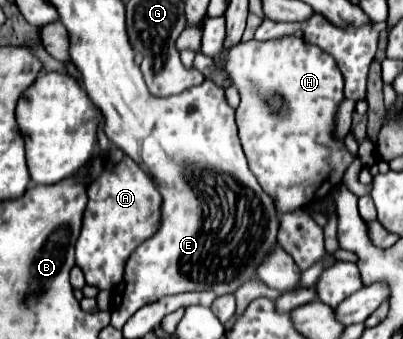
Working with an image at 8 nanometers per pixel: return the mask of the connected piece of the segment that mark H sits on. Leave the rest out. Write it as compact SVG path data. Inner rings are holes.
M206 17L202 29L202 53L212 59L222 57L226 67L224 71L228 73L228 79L240 93L236 123L250 171L256 175L260 187L274 197L278 211L288 213L304 205L310 205L318 197L318 191L328 181L328 177L330 191L338 187L342 183L344 171L354 161L354 155L346 149L344 141L336 137L336 111L344 101L344 81L334 57L296 35L270 41L240 41L226 51L224 17Z

